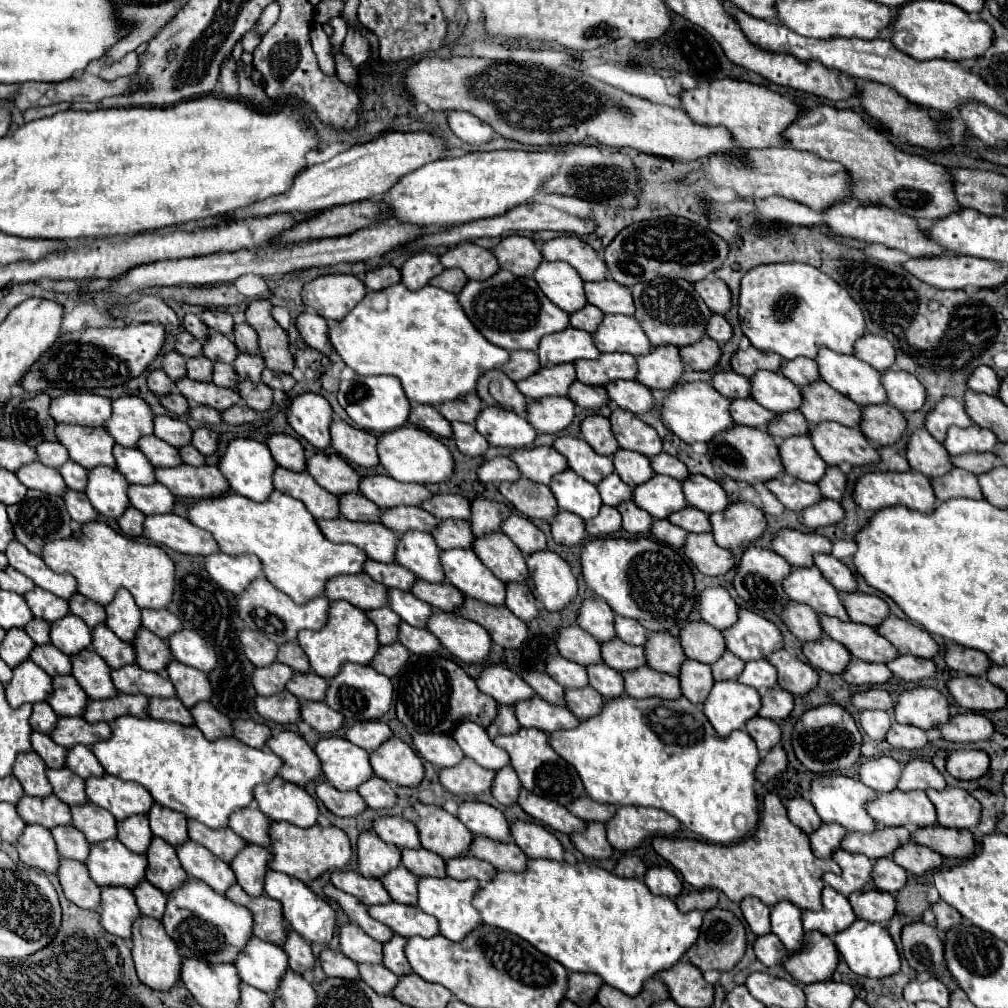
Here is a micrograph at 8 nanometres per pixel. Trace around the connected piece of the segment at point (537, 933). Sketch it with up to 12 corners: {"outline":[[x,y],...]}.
{"outline":[[527,860],[483,922],[637,996],[703,918],[587,862]]}

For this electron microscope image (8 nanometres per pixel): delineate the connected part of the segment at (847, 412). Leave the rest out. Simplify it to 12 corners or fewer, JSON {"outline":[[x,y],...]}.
{"outline":[[823,380],[803,386],[809,424],[857,426],[861,408]]}

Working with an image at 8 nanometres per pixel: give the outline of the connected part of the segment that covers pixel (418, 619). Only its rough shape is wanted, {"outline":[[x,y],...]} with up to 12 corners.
{"outline":[[387,590],[393,612],[425,628],[433,608],[411,592]]}

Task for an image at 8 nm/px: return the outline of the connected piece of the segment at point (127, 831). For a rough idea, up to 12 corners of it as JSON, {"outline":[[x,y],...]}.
{"outline":[[147,816],[117,822],[117,838],[129,850],[145,854],[153,838]]}

